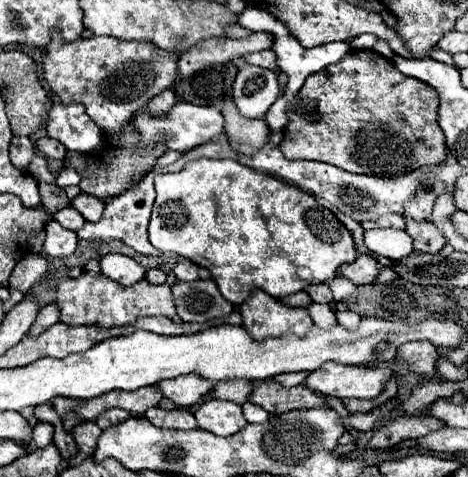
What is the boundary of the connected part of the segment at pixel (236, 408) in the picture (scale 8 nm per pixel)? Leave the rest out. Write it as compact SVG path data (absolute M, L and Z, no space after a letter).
M218 399L204 401L200 409L194 413L194 417L200 429L206 429L222 437L234 435L246 425L246 419L242 417L242 407L232 401L218 401Z

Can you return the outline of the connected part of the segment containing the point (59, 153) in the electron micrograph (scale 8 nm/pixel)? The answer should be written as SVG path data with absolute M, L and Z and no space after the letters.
M42 137L36 141L36 147L44 157L52 157L52 159L60 159L60 161L66 157L66 149L56 139Z

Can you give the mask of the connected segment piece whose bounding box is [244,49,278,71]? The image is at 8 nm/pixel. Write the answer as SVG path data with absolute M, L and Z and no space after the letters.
M268 49L268 51L258 51L258 53L252 53L252 55L244 55L244 61L250 63L250 65L260 65L260 67L266 67L270 71L278 71L276 67L276 59L274 59L274 53Z

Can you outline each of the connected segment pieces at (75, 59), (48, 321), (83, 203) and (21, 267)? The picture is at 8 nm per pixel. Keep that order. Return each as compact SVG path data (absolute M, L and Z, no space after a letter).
M52 33L44 55L44 77L62 103L82 103L102 131L120 133L136 111L174 85L178 77L178 55L160 51L152 43L120 41L112 37L82 37L64 43L58 33Z
M54 303L42 307L38 311L36 321L32 323L32 327L28 329L28 337L38 337L40 333L44 333L48 327L52 327L54 323L58 323L58 307Z
M80 193L76 199L72 199L70 203L86 221L98 221L102 217L102 211L104 211L104 201L102 199L96 199L92 195L86 195L86 193Z
M28 253L24 259L20 259L10 275L10 287L26 293L38 279L44 277L48 269L48 263L42 255L38 253Z

